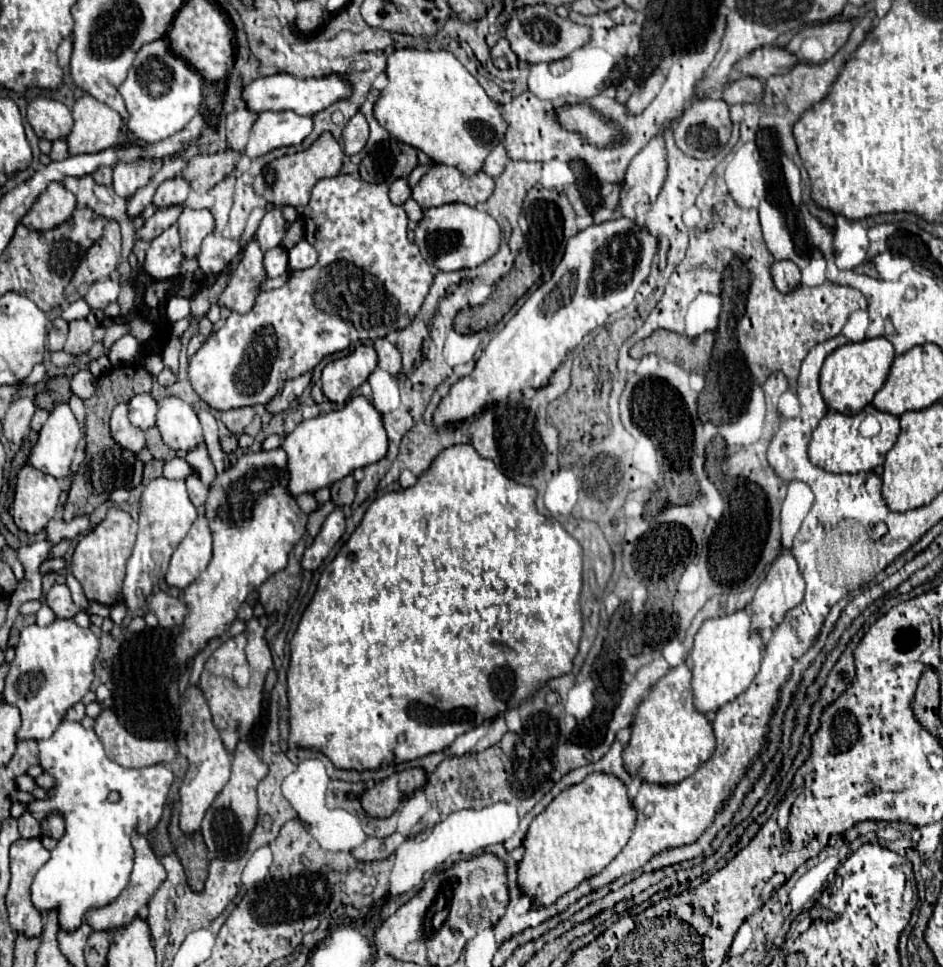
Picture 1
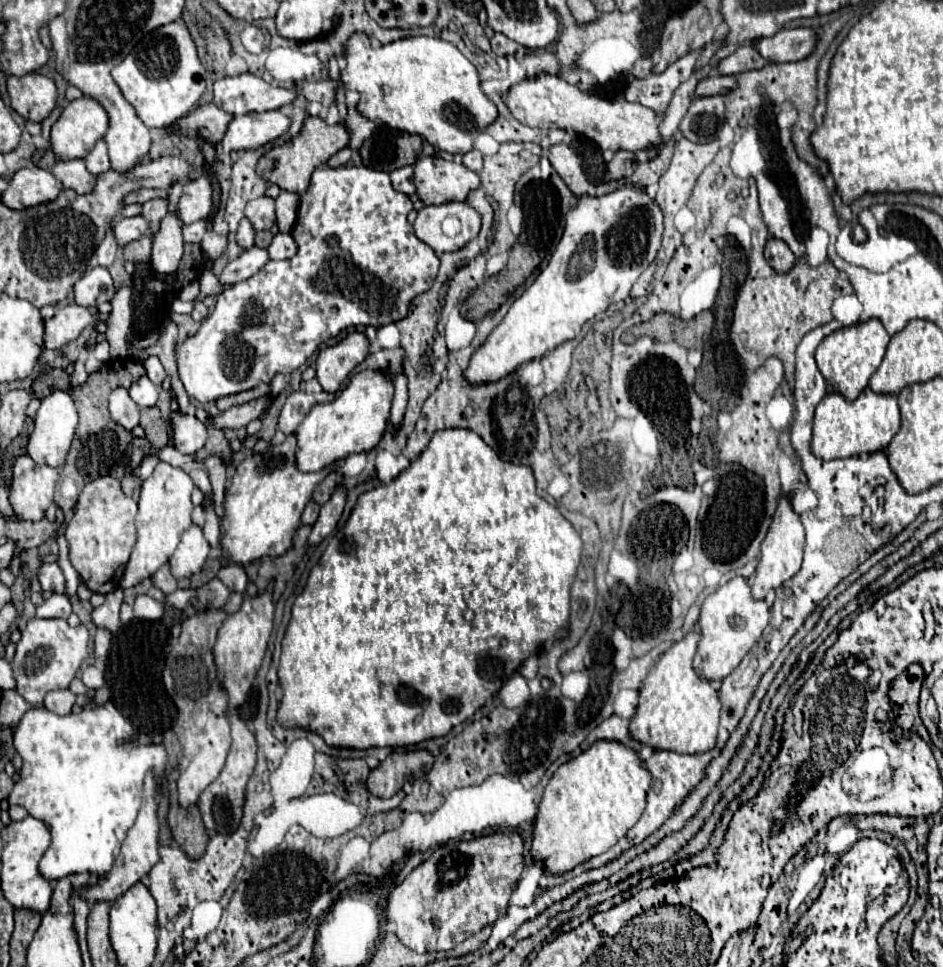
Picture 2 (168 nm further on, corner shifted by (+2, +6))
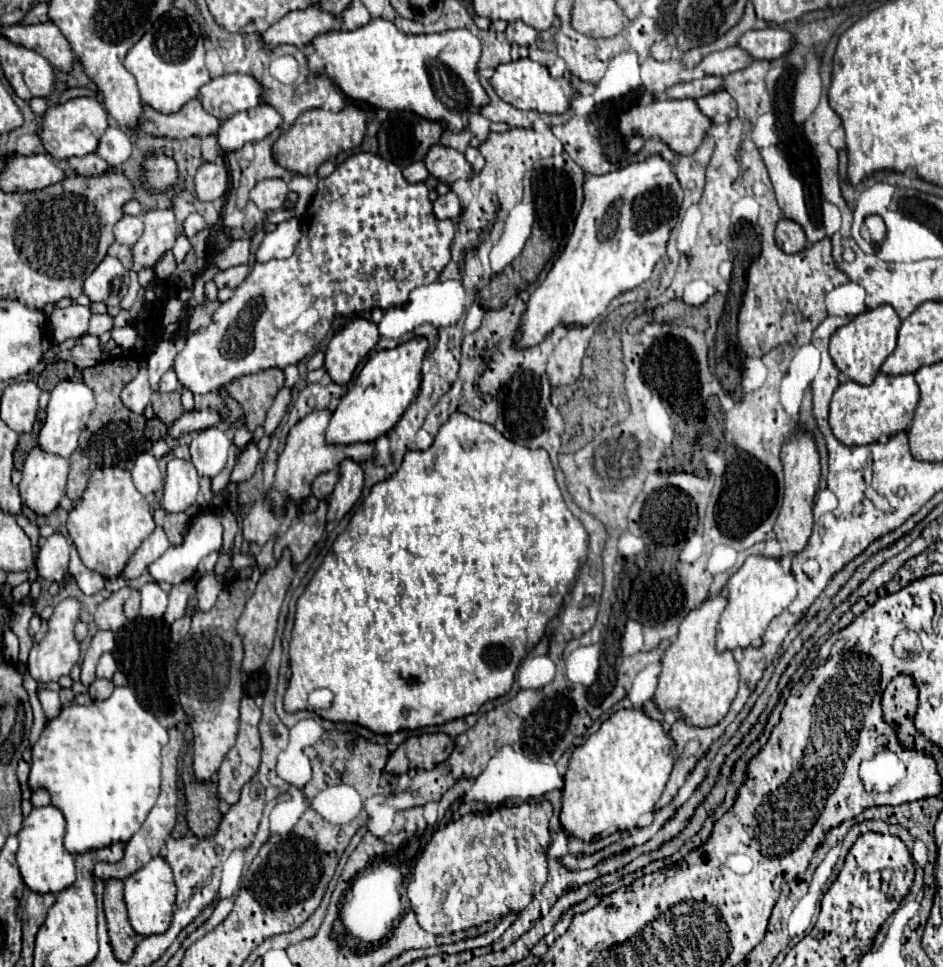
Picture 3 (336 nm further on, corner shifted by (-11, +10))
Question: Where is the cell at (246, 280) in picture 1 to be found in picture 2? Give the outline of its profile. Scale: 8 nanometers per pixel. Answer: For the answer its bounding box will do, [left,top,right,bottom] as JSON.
[235,217,255,247]

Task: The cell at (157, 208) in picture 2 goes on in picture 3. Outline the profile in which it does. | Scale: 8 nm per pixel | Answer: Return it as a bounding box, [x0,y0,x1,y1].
[132,209,176,271]

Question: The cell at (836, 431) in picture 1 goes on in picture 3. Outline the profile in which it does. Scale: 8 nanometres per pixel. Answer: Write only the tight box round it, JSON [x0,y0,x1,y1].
[830,375,918,447]

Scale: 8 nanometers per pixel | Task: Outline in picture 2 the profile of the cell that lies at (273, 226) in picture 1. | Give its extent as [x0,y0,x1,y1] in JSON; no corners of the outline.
[245,195,275,231]

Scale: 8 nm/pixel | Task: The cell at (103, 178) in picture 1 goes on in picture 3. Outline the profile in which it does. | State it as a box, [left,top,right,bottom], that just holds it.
[96,125,132,167]

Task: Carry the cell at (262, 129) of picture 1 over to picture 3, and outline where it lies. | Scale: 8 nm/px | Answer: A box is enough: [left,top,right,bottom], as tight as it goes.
[218,103,282,151]

